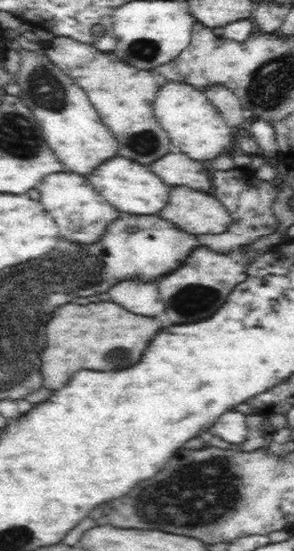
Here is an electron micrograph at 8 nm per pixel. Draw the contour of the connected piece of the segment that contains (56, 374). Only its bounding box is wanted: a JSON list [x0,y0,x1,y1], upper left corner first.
[45,302,161,390]

